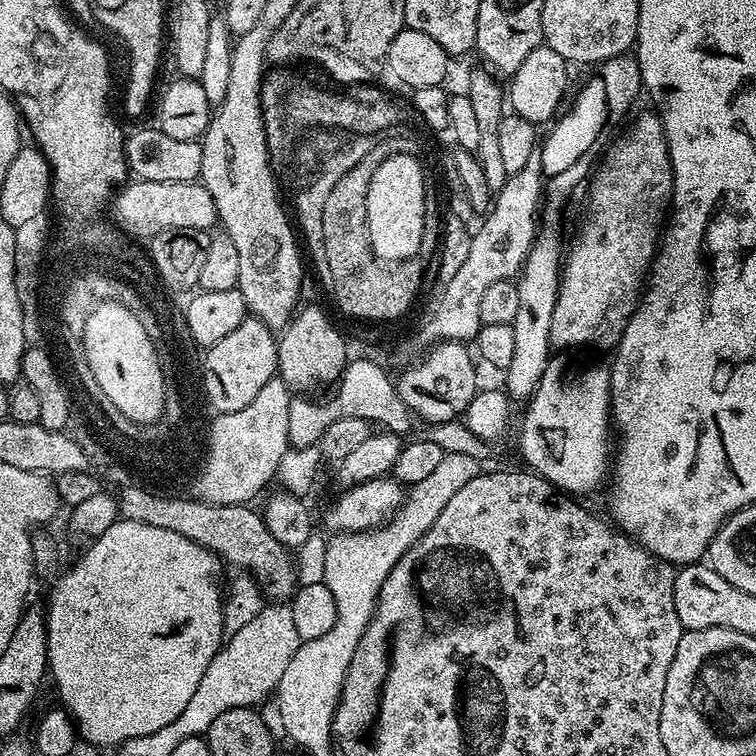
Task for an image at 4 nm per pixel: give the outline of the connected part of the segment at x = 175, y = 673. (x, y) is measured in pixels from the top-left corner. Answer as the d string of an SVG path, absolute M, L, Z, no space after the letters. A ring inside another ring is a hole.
M118 518L113 524L109 526L103 534L96 537L87 545L88 553L73 566L69 572L64 572L63 566L60 564L60 550L55 538L48 532L47 529L40 528L33 531L32 544L32 564L33 573L40 581L54 582L56 585L52 588L52 593L48 596L48 604L46 603L46 623L48 625L48 671L50 673L50 680L56 683L56 692L60 695L59 703L62 705L65 712L72 717L79 739L84 740L88 744L93 744L96 748L116 748L119 749L126 741L134 738L142 738L146 734L154 734L154 730L162 730L162 726L170 726L170 722L174 722L174 718L178 718L178 714L182 714L182 710L186 710L186 705L190 703L190 698L194 698L194 690L198 690L198 682L202 682L202 674L206 674L206 666L210 666L210 662L214 658L214 654L219 652L226 637L223 630L223 604L224 596L222 595L222 588L220 590L220 568L222 569L222 560L217 553L213 552L211 548L202 548L199 544L195 544L191 535L188 534L174 534L174 530L162 530L158 526L146 526L142 522L134 522L123 518Z

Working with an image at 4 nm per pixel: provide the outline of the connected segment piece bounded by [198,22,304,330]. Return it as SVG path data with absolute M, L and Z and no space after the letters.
M261 22L247 28L235 37L231 45L229 82L225 97L215 105L212 119L208 121L208 131L202 137L202 170L199 183L214 198L214 206L219 227L234 242L238 249L238 282L242 298L246 298L249 313L261 320L267 328L283 330L297 311L296 299L300 296L300 283L304 280L304 268L300 265L300 248L296 245L296 236L292 233L292 224L280 205L280 192L276 189L277 173L273 172L267 152L266 130L263 128L262 106L259 104L260 84L266 75L266 57L268 41L272 39L274 29L267 22Z

